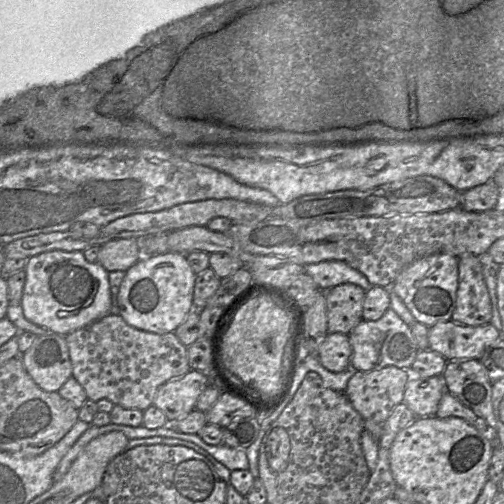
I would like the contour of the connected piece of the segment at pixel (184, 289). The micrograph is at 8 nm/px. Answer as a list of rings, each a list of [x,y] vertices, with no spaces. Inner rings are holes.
[[[168,252],[141,258],[125,272],[117,296],[118,315],[140,330],[156,334],[175,332],[194,309],[196,276],[182,253]]]

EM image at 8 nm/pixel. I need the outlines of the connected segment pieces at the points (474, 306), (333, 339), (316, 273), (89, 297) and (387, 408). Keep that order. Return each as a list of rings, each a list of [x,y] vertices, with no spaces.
[[[464,253],[458,257],[459,283],[451,319],[457,324],[479,326],[492,317],[491,300],[484,281],[479,256]]]
[[[328,333],[321,343],[317,356],[331,372],[343,372],[351,367],[352,346],[347,334]]]
[[[329,260],[305,266],[306,274],[313,278],[322,291],[327,291],[337,285],[353,283],[365,291],[372,285],[365,275],[341,260]]]
[[[53,250],[28,259],[21,306],[25,317],[34,324],[66,336],[112,313],[109,272],[99,263],[89,262],[82,251]]]
[[[387,366],[369,372],[357,371],[348,381],[345,395],[364,420],[379,424],[403,402],[410,371]]]

